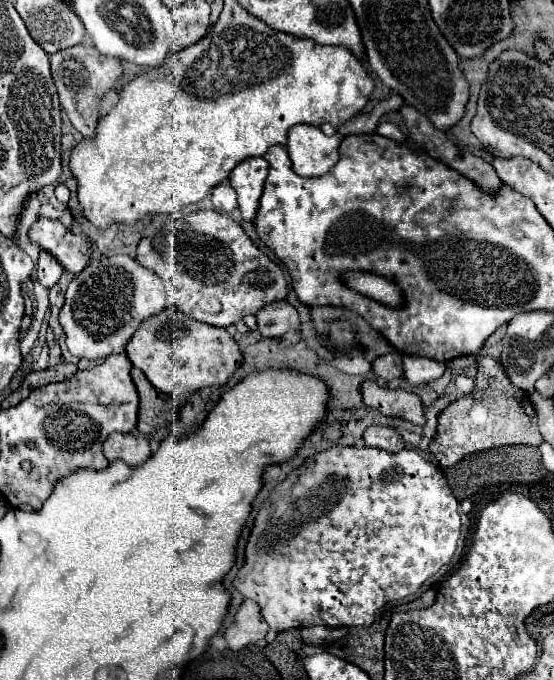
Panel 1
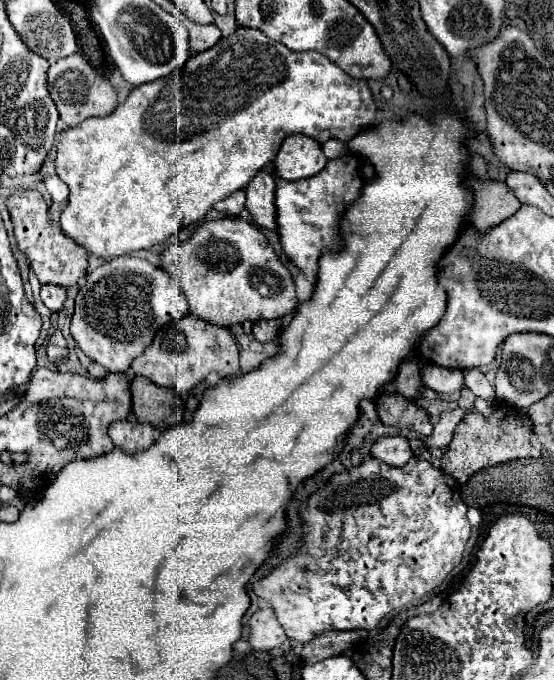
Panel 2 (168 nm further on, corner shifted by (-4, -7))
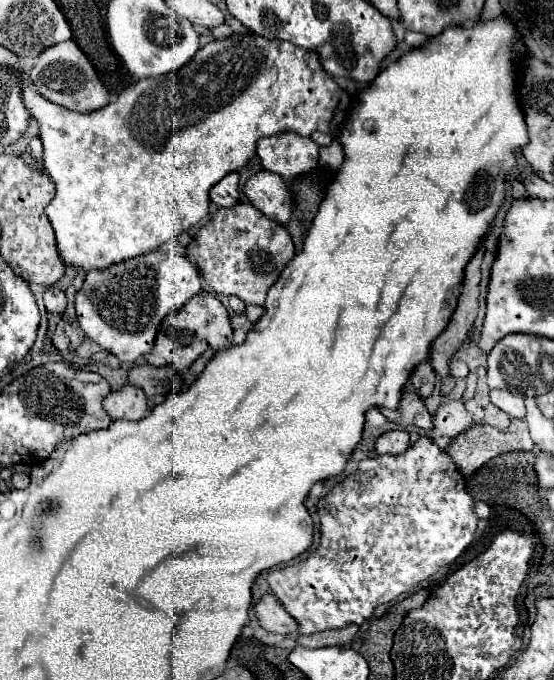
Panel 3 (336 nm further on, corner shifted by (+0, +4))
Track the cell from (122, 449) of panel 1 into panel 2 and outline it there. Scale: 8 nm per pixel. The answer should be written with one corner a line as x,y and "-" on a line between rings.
124,420
124,422
114,422
108,428
108,436
114,442
116,448
120,448
126,454
136,454
142,452
144,448
150,448
154,438
152,438
152,426
140,424
136,420

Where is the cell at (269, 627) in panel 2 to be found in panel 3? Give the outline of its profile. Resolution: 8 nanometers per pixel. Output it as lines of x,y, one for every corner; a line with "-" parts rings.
264,595
256,603
254,613
256,613
260,625
266,631
282,633
282,635
292,635
292,633
298,631
296,621
292,619
292,615
288,615
288,611
284,609
284,605
280,605
280,601
274,595

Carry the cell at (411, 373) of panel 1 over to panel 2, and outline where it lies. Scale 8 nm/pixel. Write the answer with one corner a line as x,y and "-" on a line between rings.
426,366
422,368
422,380
424,386
434,390
434,392
454,392
464,386
462,382
462,370
450,370
450,368
440,368
440,366

